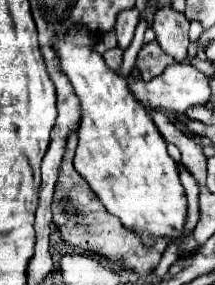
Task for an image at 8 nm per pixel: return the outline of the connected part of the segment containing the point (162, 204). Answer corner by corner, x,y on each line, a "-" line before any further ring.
82,25
70,27
66,37
56,39
56,51
60,55
60,67
70,79
74,93
80,99
82,105
82,121
78,127
78,149
74,157
76,171
88,181
90,189
98,195
98,199
104,203
104,207
120,219
120,223
136,233
146,245
152,245
158,237
166,237
168,241
182,239
184,225
188,217
188,203
186,193
180,183
180,171
176,161
166,151
166,141
158,133
152,117
144,109
142,103
134,99
130,93
126,79
116,75
102,59
100,53
94,53
96,39
84,31

